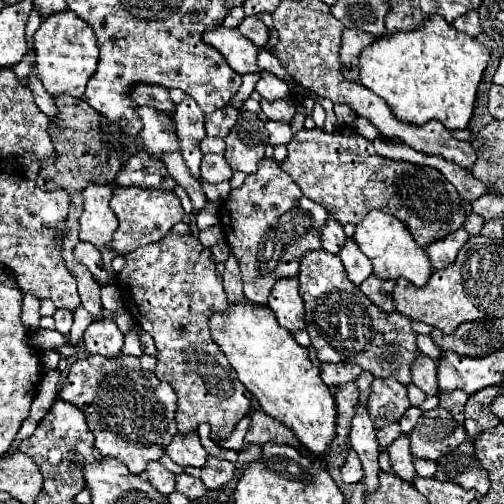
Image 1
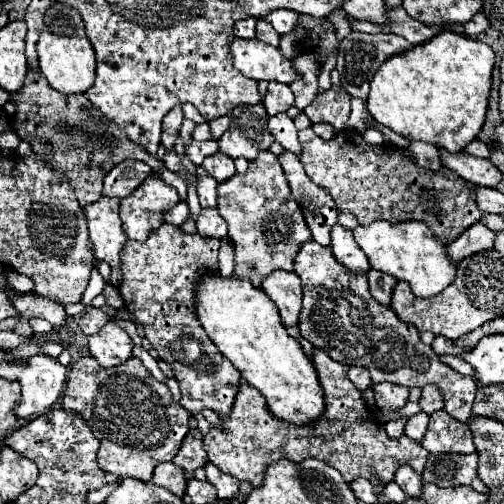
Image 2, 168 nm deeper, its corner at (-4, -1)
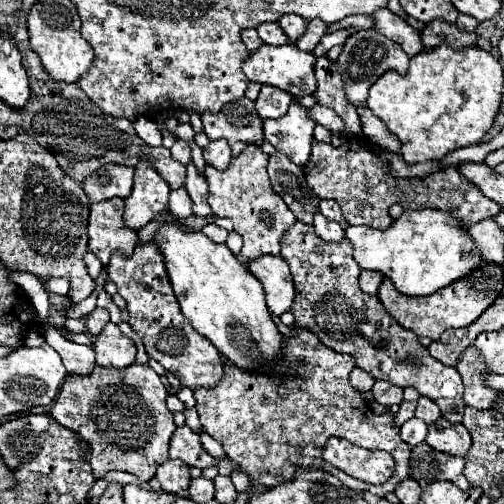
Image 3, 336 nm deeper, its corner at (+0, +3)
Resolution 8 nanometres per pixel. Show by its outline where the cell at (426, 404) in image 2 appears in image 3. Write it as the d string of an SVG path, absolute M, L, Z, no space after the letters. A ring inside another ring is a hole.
M426 396L418 398L418 408L416 408L416 418L424 420L428 426L434 424L440 418L440 408Z

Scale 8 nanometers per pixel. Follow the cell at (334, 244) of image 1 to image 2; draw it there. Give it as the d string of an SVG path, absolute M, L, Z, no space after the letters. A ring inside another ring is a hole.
M282 152L278 160L286 172L286 178L290 182L296 202L304 210L304 216L310 226L310 232L314 234L314 240L322 246L330 246L330 230L332 226L338 224L336 202L330 198L326 190L310 182L296 154Z

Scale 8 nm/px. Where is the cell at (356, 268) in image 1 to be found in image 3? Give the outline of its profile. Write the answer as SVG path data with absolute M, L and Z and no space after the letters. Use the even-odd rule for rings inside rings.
M320 212L314 214L314 230L324 242L340 242L344 238L344 230L340 228L340 224L334 220L328 220Z

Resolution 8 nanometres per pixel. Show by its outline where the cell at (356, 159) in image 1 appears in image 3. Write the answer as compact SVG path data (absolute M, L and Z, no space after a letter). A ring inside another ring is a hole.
M364 136L346 138L340 148L324 142L314 142L310 160L304 166L304 174L318 198L330 198L338 202L344 218L348 218L350 224L364 224L376 230L386 230L394 222L390 216L392 204L400 204L404 210L438 208L450 212L466 226L492 218L500 212L496 202L490 202L470 180L458 172L456 166L446 166L426 178L402 180L390 176L378 156L378 148Z

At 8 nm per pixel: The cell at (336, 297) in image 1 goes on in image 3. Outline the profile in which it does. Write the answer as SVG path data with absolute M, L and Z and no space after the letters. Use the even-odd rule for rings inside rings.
M294 222L286 236L282 236L280 256L288 262L294 278L294 304L292 314L300 328L314 332L328 348L350 354L356 358L356 366L372 374L376 380L388 380L400 388L414 386L420 396L432 398L442 416L450 422L462 422L464 400L462 400L462 378L454 368L448 368L434 360L428 350L418 342L410 330L402 328L376 296L364 294L358 286L360 268L352 258L350 240L322 242L312 226Z

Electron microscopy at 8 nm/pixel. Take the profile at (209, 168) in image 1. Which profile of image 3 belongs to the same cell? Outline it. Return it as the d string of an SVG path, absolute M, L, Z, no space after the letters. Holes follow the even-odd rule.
M216 140L216 142L210 142L208 148L204 150L204 160L206 164L214 166L216 170L226 170L226 166L230 164L230 144L226 140Z

